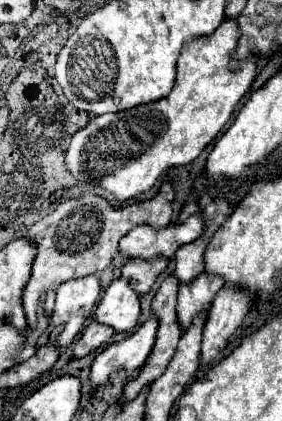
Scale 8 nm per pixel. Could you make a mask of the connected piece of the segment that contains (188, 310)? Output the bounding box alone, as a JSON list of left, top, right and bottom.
[176,274,222,332]

